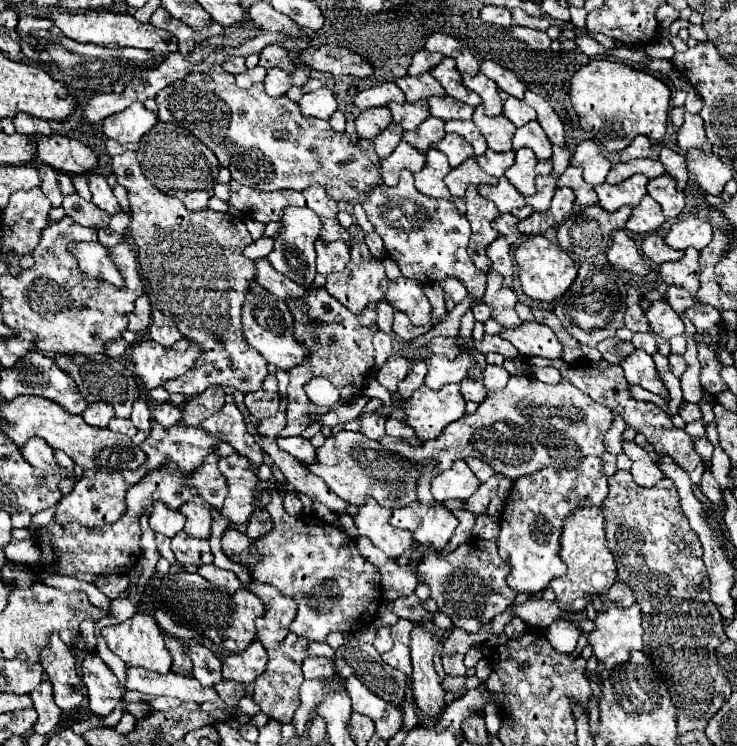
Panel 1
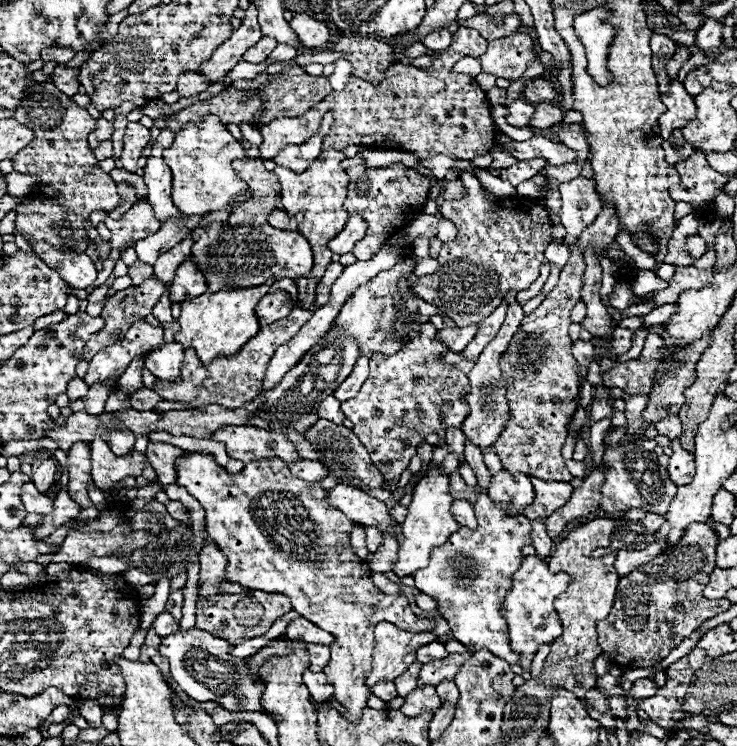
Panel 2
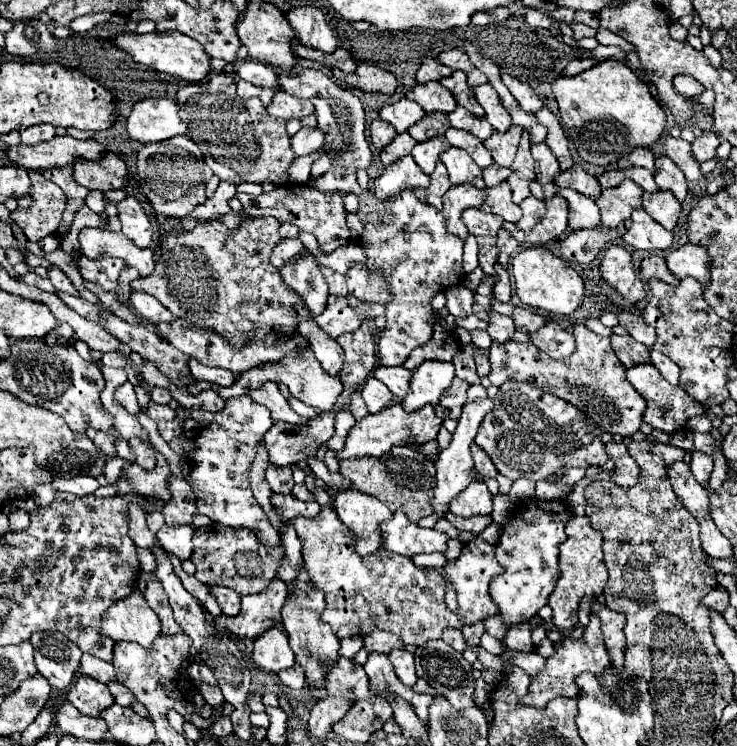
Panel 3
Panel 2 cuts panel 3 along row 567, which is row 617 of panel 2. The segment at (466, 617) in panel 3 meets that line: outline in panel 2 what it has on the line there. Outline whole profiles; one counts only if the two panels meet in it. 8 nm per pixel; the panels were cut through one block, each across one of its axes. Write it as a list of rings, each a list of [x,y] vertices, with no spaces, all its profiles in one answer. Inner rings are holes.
[[[480,490],[478,500],[472,502],[472,504],[474,504],[478,528],[470,530],[470,528],[462,526],[462,530],[454,532],[450,536],[448,544],[442,544],[440,548],[432,550],[428,566],[414,572],[412,578],[416,580],[418,590],[422,590],[424,594],[438,600],[438,612],[448,620],[452,636],[458,642],[462,642],[464,646],[474,646],[476,650],[490,650],[492,654],[500,656],[502,660],[508,660],[508,664],[518,664],[520,654],[512,652],[512,648],[510,648],[508,632],[504,630],[504,618],[500,616],[500,606],[498,604],[504,600],[508,588],[512,586],[512,576],[522,564],[522,552],[520,550],[522,550],[524,544],[530,542],[528,532],[530,532],[532,526],[530,526],[528,518],[510,516],[504,508],[500,508],[498,504],[492,504],[486,490]]]

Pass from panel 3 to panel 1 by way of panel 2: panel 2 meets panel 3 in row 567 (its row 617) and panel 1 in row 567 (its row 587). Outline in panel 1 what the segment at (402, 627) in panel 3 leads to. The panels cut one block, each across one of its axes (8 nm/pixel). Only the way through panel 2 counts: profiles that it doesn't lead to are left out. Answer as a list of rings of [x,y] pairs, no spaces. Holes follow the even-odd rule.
[[[272,490],[272,500],[266,506],[266,510],[272,520],[272,530],[268,534],[264,534],[258,540],[250,540],[246,534],[238,530],[226,530],[222,534],[222,550],[232,562],[242,564],[248,570],[252,580],[266,582],[276,590],[280,590],[284,596],[296,600],[298,612],[290,624],[290,632],[306,640],[324,642],[330,632],[354,634],[364,626],[368,626],[376,616],[376,606],[382,598],[382,588],[380,588],[382,584],[380,584],[378,570],[356,550],[356,542],[346,532],[330,526],[328,522],[316,518],[314,514],[310,516],[302,514],[298,518],[290,516],[284,510],[282,498],[276,490]]]

